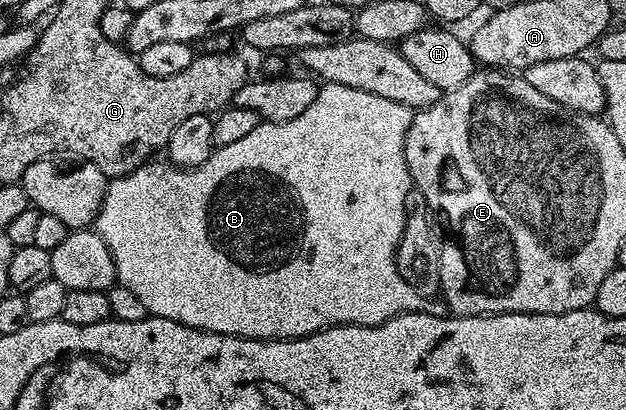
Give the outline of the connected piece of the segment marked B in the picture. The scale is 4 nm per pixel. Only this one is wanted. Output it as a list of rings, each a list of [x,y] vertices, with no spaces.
[[[324,88],[321,89],[319,98],[314,100],[314,104],[310,108],[306,108],[306,112],[302,116],[298,116],[295,122],[264,122],[262,128],[250,132],[250,136],[246,140],[238,140],[233,146],[219,147],[212,153],[210,160],[200,166],[199,170],[170,168],[167,161],[161,160],[161,162],[153,161],[151,163],[151,166],[153,165],[152,170],[141,168],[130,172],[125,177],[111,179],[108,191],[104,197],[104,208],[95,220],[94,229],[96,233],[102,236],[102,240],[106,240],[106,246],[110,248],[114,256],[119,285],[130,288],[130,292],[134,292],[134,296],[138,296],[138,300],[142,300],[142,304],[146,304],[149,315],[169,318],[175,322],[180,322],[183,326],[193,326],[196,330],[209,330],[215,334],[229,334],[239,338],[266,338],[269,340],[308,338],[314,332],[324,330],[328,326],[337,324],[379,324],[390,320],[393,314],[417,313],[418,306],[416,306],[416,302],[418,302],[418,295],[410,284],[401,281],[398,268],[394,265],[394,252],[399,248],[401,231],[406,217],[404,209],[406,192],[410,187],[406,156],[402,153],[402,147],[406,144],[406,132],[408,131],[409,121],[410,111],[407,106],[400,106],[394,100],[376,98],[374,92]]]

